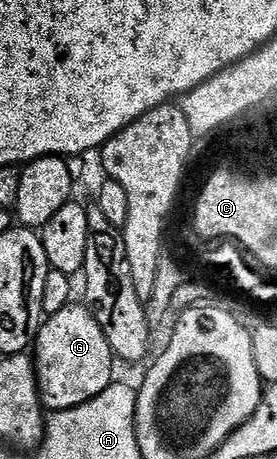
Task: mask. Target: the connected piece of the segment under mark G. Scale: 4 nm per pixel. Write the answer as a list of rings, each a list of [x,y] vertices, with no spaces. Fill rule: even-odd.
[[[71,302],[64,310],[46,316],[32,345],[38,393],[47,413],[84,406],[84,402],[104,394],[104,390],[108,390],[108,386],[116,380],[116,357],[112,346],[108,346],[108,338],[104,338],[104,330],[100,330],[100,322],[96,322],[89,308],[78,304]]]

